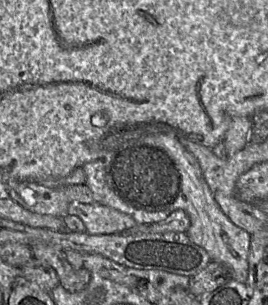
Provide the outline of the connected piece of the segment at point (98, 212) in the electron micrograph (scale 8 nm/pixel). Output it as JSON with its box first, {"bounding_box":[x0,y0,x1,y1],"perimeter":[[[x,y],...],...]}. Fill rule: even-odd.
{"bounding_box":[68,203,138,235],"perimeter":[[[69,203],[68,214],[78,216],[90,235],[116,234],[135,227],[138,223],[128,214],[100,203]]]}

